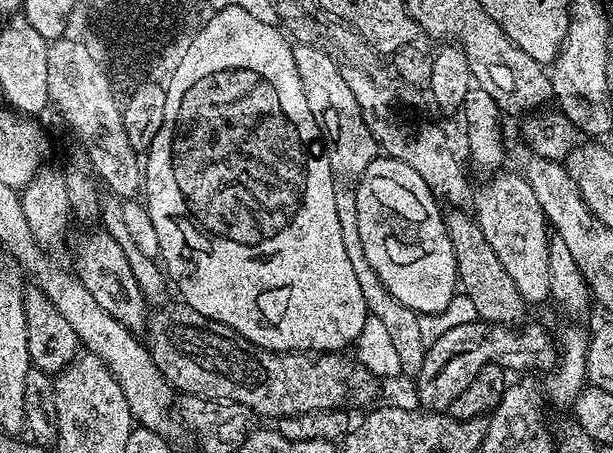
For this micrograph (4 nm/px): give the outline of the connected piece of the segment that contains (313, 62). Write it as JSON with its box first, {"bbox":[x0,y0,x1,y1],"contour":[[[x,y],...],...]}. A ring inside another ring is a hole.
{"bbox":[293,44,376,178],"contour":[[[296,44],[293,47],[298,76],[302,78],[302,88],[306,90],[306,102],[310,102],[310,110],[322,126],[333,173],[345,172],[352,178],[359,178],[366,166],[376,160],[376,139],[374,134],[370,134],[370,126],[366,126],[364,112],[358,106],[358,98],[354,98],[354,90],[350,90],[346,82],[344,68],[336,65],[335,58],[322,49],[320,44]]]}

